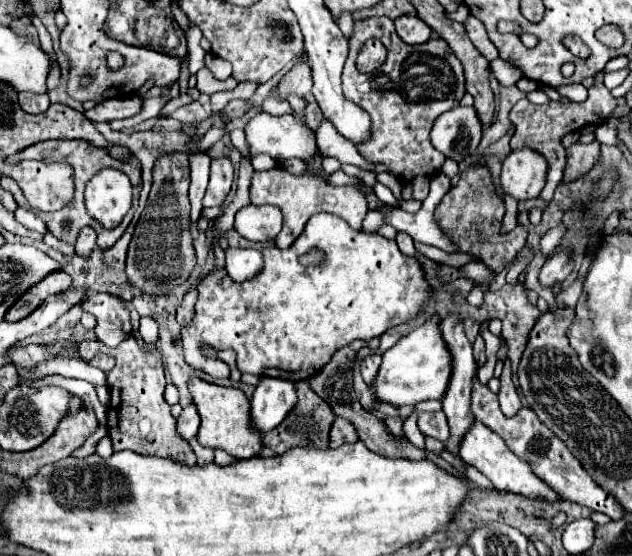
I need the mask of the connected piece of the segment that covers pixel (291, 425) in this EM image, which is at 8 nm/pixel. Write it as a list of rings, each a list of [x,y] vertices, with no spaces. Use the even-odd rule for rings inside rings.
[[[307,381],[297,383],[297,395],[299,395],[299,403],[293,409],[293,413],[289,413],[289,417],[277,429],[271,429],[263,437],[265,447],[273,449],[279,455],[293,449],[293,447],[305,447],[309,443],[313,443],[315,449],[329,447],[329,429],[331,429],[331,423],[335,419],[333,411],[329,409],[329,405],[325,405],[325,401],[321,401],[321,397],[317,397],[317,393],[313,393],[313,389],[309,389]],[[303,419],[307,419],[307,423],[303,423]]]

